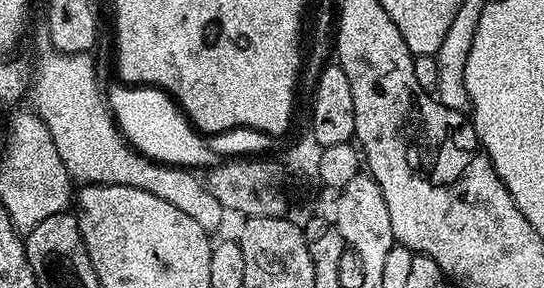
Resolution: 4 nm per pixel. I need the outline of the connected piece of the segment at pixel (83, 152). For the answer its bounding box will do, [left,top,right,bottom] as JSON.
[29,49,225,232]

